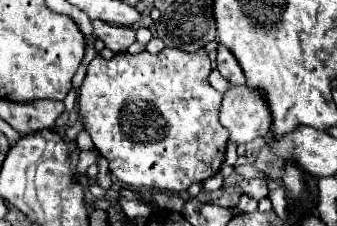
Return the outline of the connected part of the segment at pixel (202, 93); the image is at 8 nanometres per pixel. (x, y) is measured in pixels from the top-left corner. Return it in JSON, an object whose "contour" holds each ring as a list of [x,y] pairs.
{"contour":[[[164,48],[160,54],[114,54],[110,60],[96,56],[78,92],[78,118],[94,140],[96,152],[110,164],[110,172],[138,190],[188,190],[194,182],[218,174],[224,162],[228,130],[218,122],[222,94],[210,86],[210,58],[206,50],[184,52]]]}

